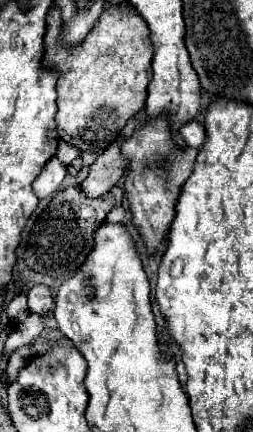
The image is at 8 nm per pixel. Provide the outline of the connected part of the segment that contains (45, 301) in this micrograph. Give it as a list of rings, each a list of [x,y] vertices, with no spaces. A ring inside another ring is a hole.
[[[35,285],[29,293],[29,311],[31,313],[49,313],[51,311],[51,305],[53,305],[53,297],[51,297],[51,291],[45,287],[45,285]]]

